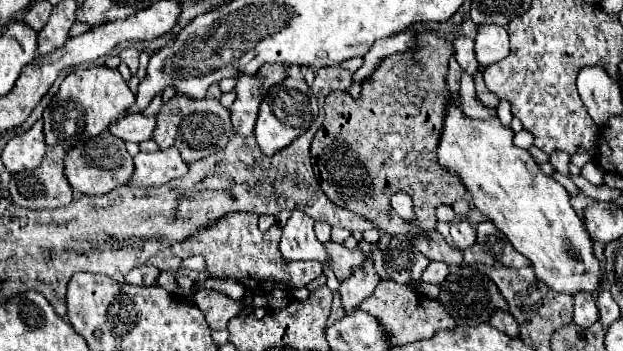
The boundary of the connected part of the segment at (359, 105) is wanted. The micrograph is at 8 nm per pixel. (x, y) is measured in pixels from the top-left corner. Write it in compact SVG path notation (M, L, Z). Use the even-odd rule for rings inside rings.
M420 33L418 47L414 53L396 53L386 57L378 69L362 81L362 93L354 99L348 91L334 91L326 97L324 111L326 119L318 133L312 139L312 167L316 179L330 201L340 207L346 207L366 219L370 219L382 233L410 233L421 235L434 231L436 215L434 209L442 203L452 205L458 199L466 197L466 187L458 177L446 173L438 165L436 147L442 133L444 115L452 101L452 93L446 85L448 59L454 55L450 41L436 33ZM394 193L406 193L414 201L414 223L404 221L394 213L390 197Z

